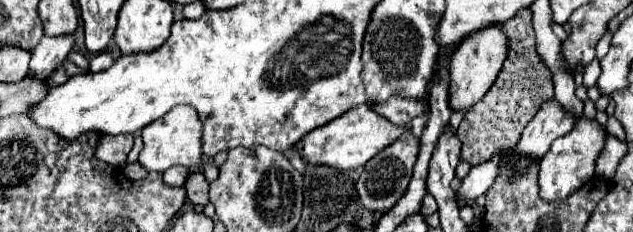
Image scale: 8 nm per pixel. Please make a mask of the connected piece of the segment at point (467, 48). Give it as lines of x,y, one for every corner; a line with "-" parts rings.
489,28
489,32
477,32
477,36
469,36
461,48
451,56
449,64
449,108
469,112
471,106
475,106
493,86
493,80
497,78
503,60
505,60
505,46
507,36
501,32
501,28

